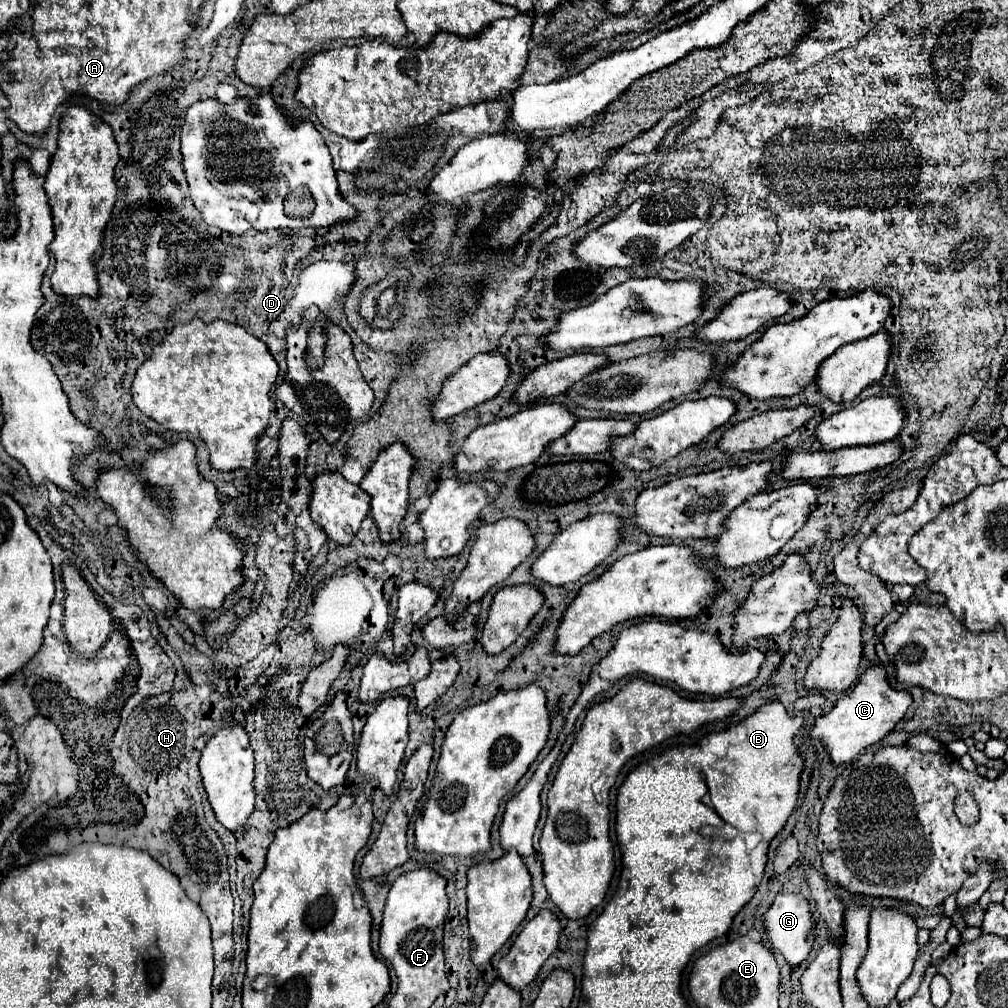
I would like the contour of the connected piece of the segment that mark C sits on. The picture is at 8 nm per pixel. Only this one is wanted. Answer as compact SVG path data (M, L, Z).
M881 666L869 668L857 682L857 686L841 698L831 712L819 716L815 720L815 726L811 728L809 736L825 748L825 752L831 758L833 766L851 762L859 752L863 752L867 746L879 742L885 738L887 732L893 730L893 726L903 718L907 708L911 706L911 694L903 690L895 690L887 682L887 672Z

